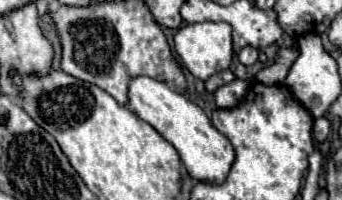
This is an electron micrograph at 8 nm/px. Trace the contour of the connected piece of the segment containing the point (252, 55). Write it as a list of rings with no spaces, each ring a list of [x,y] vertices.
[[[251,46],[244,47],[238,54],[239,61],[245,66],[251,66],[258,61],[259,51]]]

